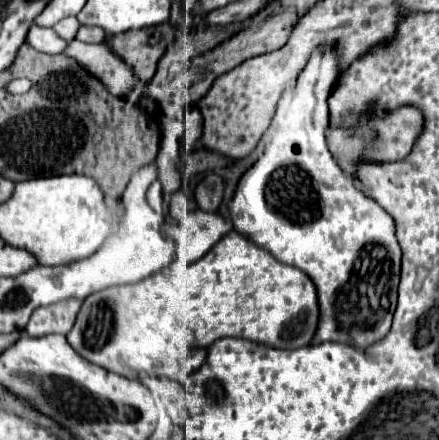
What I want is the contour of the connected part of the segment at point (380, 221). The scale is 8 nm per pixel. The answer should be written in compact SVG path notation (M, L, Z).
M336 45L318 47L304 71L298 75L294 99L290 105L290 131L280 131L266 145L262 157L240 177L234 197L230 201L230 217L236 231L246 235L258 247L270 251L280 263L294 265L304 271L318 291L320 323L312 339L316 343L344 343L356 349L368 349L382 341L390 327L392 315L396 311L396 291L400 281L400 247L394 235L394 219L380 209L368 195L354 187L352 177L348 177L332 157L326 145L328 127L328 93L338 75L340 51Z

